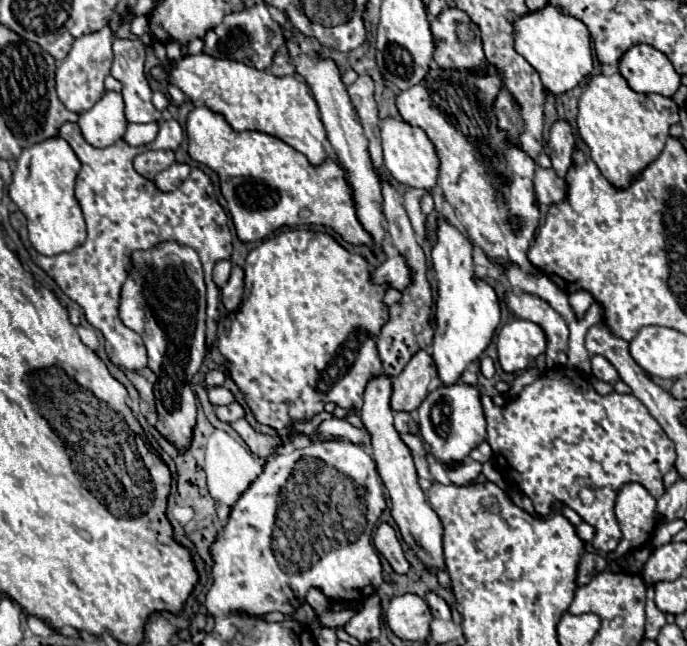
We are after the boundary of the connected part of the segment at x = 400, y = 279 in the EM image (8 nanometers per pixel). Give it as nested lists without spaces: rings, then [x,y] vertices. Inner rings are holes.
[[[387,231],[382,245],[387,255],[386,262],[380,264],[378,268],[374,268],[370,278],[374,284],[388,284],[390,288],[396,288],[402,292],[410,284],[410,270],[406,266],[406,260],[400,256],[392,244],[390,234]]]

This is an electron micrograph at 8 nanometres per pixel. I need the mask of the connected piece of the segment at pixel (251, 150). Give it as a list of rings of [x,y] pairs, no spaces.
[[[200,106],[188,114],[188,154],[192,160],[212,168],[220,178],[220,192],[228,202],[236,236],[242,242],[258,242],[282,226],[320,224],[332,228],[348,244],[370,244],[370,234],[356,218],[350,186],[344,170],[326,160],[314,168],[304,154],[286,142],[262,132],[236,132],[222,114]]]

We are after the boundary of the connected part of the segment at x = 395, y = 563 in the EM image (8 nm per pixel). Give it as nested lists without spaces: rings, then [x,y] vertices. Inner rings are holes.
[[[388,524],[378,526],[378,530],[374,534],[374,546],[390,562],[390,566],[394,568],[396,574],[408,574],[410,564],[404,558],[404,552],[402,552],[402,546],[396,538],[396,532]]]

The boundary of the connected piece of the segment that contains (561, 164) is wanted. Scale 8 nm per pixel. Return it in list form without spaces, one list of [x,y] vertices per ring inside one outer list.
[[[558,120],[550,130],[548,154],[552,160],[552,168],[560,178],[566,178],[572,166],[572,150],[574,150],[574,136],[572,128],[566,120]]]

